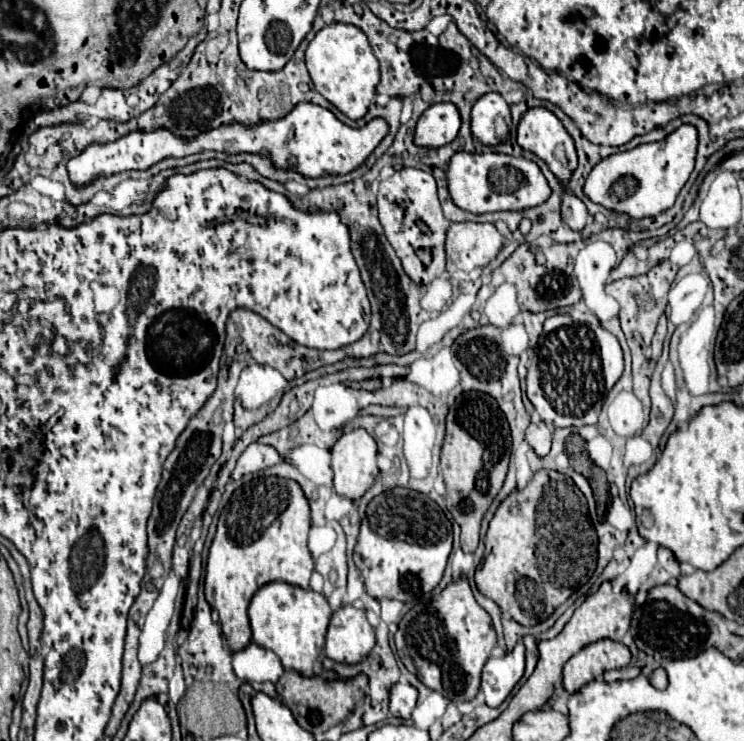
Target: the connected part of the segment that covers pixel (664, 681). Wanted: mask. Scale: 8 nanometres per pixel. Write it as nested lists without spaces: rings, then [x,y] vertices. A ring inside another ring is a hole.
[[[658,668],[657,670],[653,671],[649,680],[652,686],[659,690],[664,690],[668,684],[668,678],[665,670],[663,668]]]

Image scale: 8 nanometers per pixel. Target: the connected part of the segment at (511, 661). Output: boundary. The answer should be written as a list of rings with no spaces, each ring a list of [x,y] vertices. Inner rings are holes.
[[[517,644],[501,658],[489,658],[481,676],[481,692],[491,708],[497,708],[521,680],[525,668],[525,646]]]

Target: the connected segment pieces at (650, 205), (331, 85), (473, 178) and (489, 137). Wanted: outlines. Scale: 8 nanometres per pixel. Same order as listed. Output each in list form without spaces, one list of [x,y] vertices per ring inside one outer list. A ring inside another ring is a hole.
[[[683,124],[661,142],[641,144],[633,150],[625,150],[609,158],[603,158],[589,172],[583,184],[583,194],[591,202],[601,204],[613,212],[623,212],[631,218],[657,216],[675,204],[677,194],[681,192],[685,182],[689,180],[689,174],[693,172],[695,152],[697,152],[697,130],[689,124]],[[627,176],[631,176],[635,186],[629,192],[619,192],[617,184],[621,180],[627,180]]]
[[[335,22],[319,30],[317,36],[309,42],[305,62],[315,90],[339,112],[351,120],[359,120],[367,114],[379,84],[379,62],[367,42],[367,36],[357,30],[357,26]]]
[[[457,152],[447,168],[447,182],[453,202],[471,212],[501,212],[501,210],[527,210],[543,204],[551,196],[549,182],[545,180],[539,166],[525,158],[515,158],[507,154],[469,154]]]
[[[489,92],[481,96],[471,110],[471,134],[485,146],[495,146],[495,118],[505,118],[507,126],[511,126],[511,112],[501,94]]]

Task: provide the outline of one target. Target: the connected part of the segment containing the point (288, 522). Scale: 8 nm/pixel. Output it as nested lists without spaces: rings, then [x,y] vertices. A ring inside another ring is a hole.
[[[259,476],[245,482],[237,488],[225,508],[219,512],[217,532],[209,548],[207,556],[207,572],[205,572],[205,600],[207,604],[219,612],[219,622],[223,636],[227,638],[227,646],[231,652],[243,650],[251,642],[251,628],[247,618],[247,608],[253,594],[269,584],[269,582],[287,582],[299,586],[303,590],[309,588],[309,576],[313,572],[313,558],[307,548],[307,534],[311,528],[309,520],[309,502],[301,492],[299,484],[293,480],[277,478],[277,476]]]

